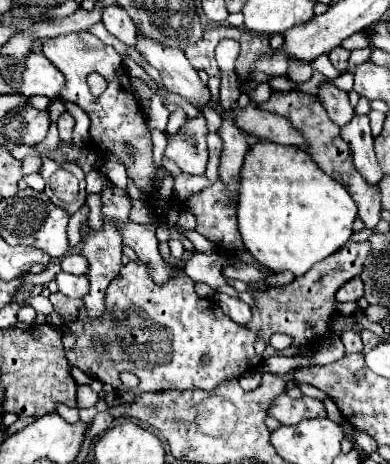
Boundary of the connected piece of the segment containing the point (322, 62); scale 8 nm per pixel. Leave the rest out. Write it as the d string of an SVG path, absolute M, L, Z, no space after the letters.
M324 54L318 56L318 58L312 62L312 68L318 70L320 74L324 74L324 76L330 78L330 80L332 80L332 78L338 78L338 76L342 74L342 72L338 72L338 70L332 66L332 62L328 60L328 56L324 56Z

